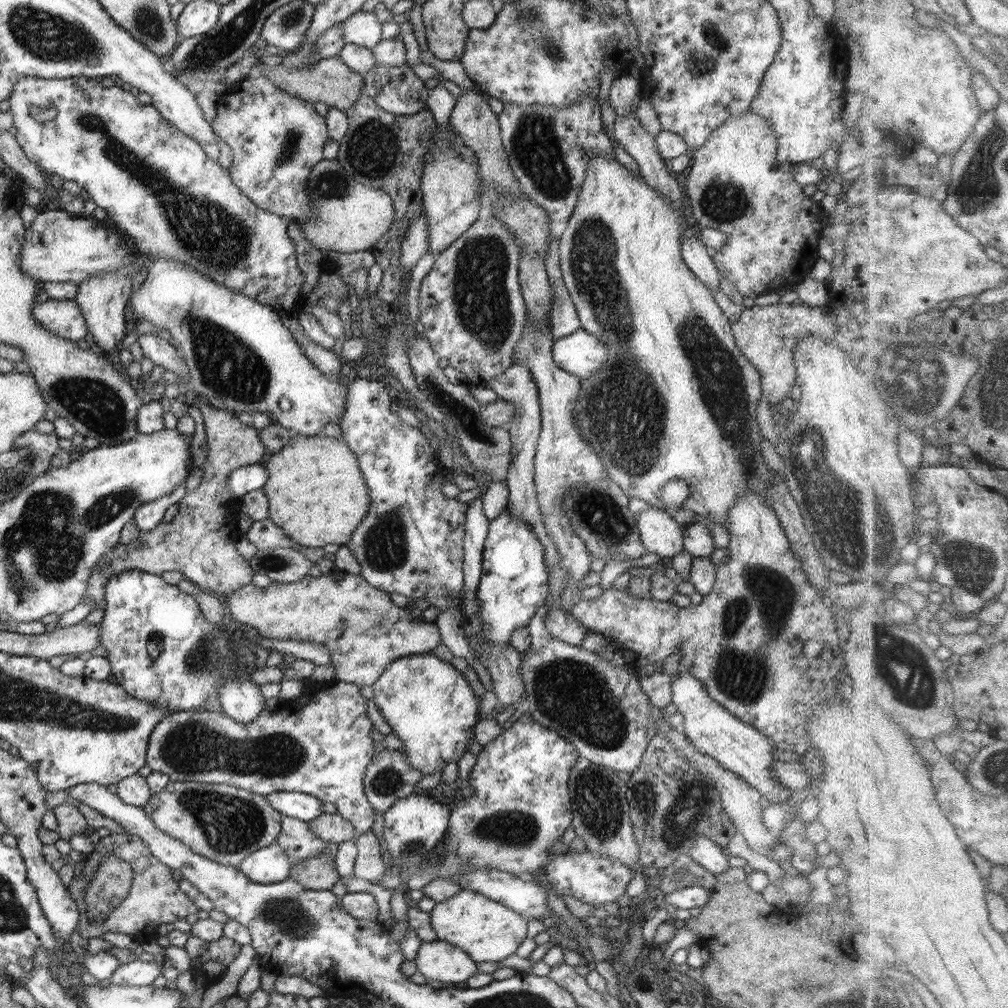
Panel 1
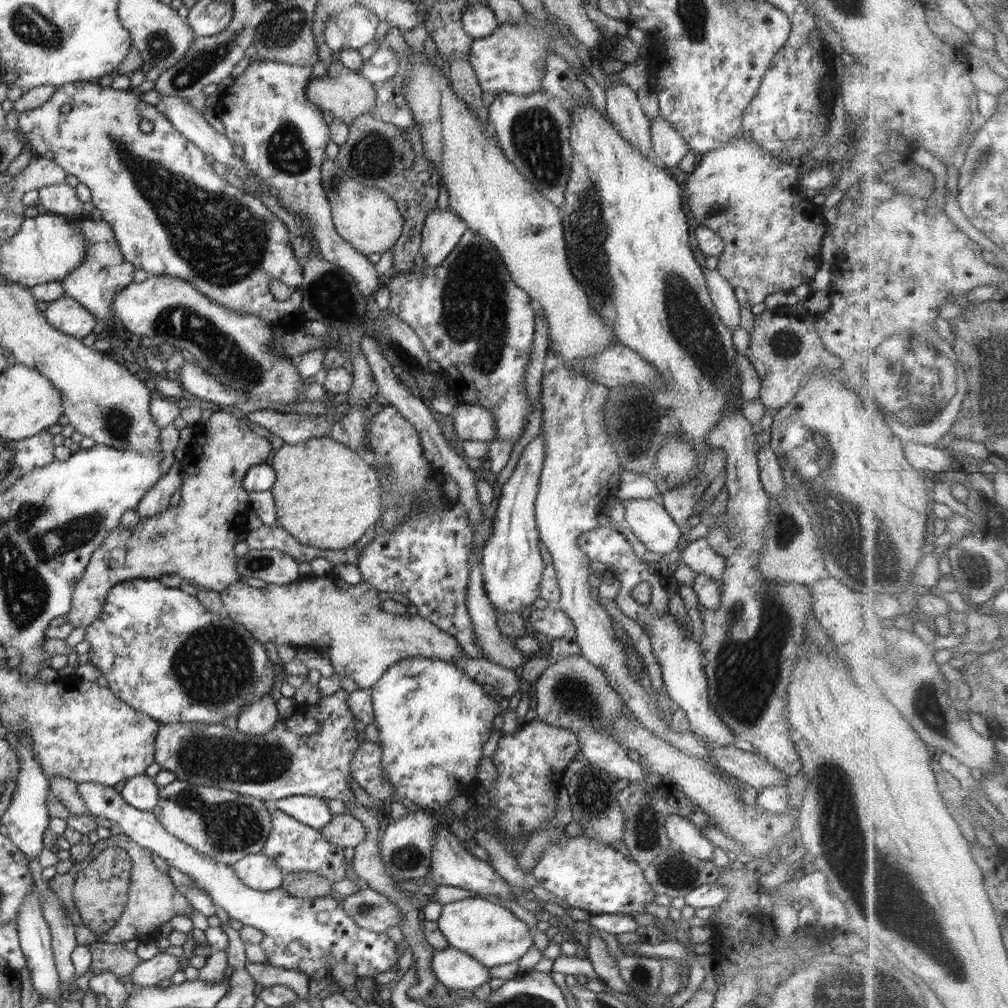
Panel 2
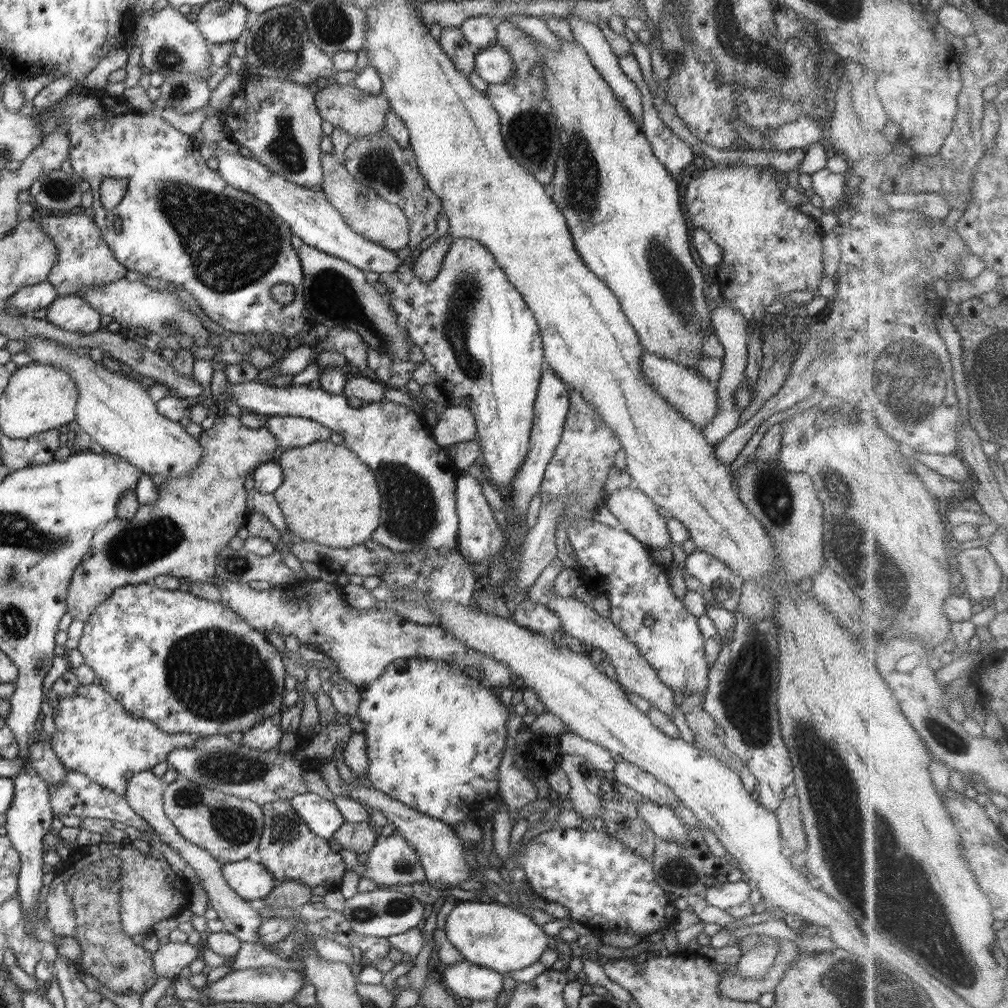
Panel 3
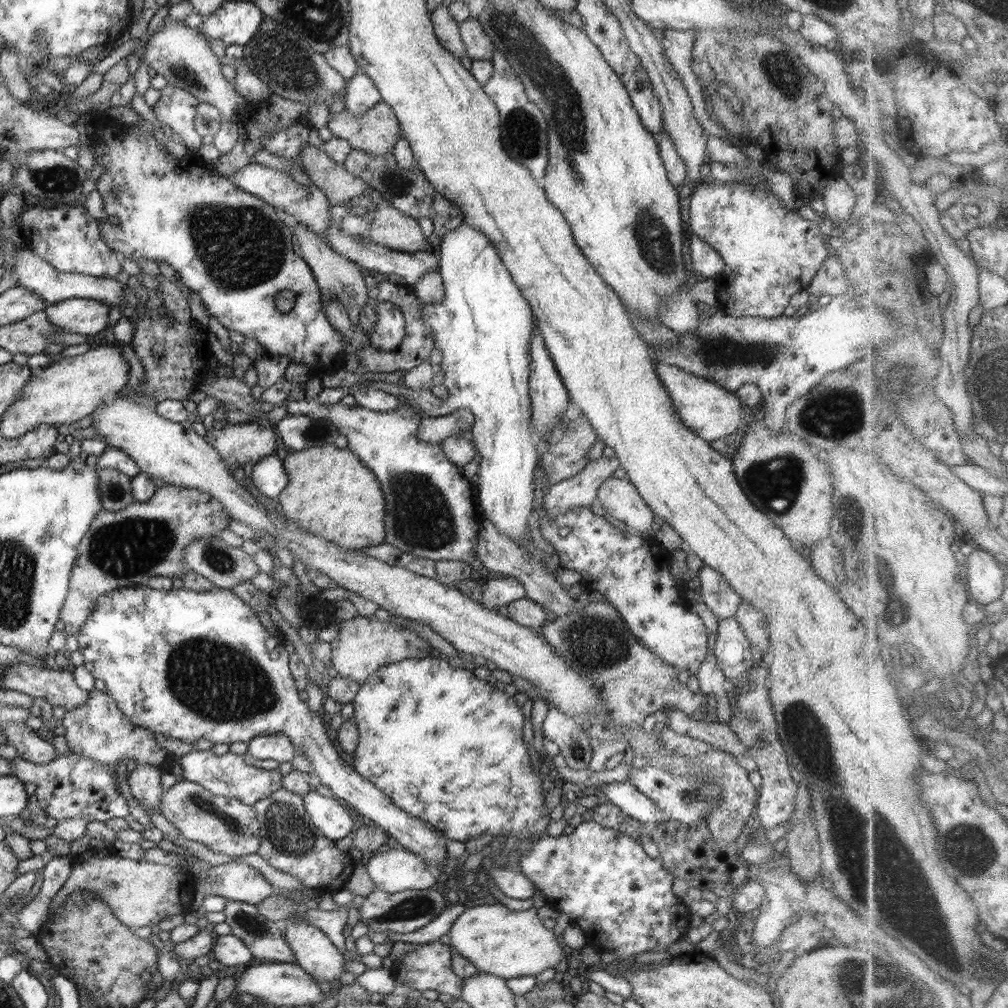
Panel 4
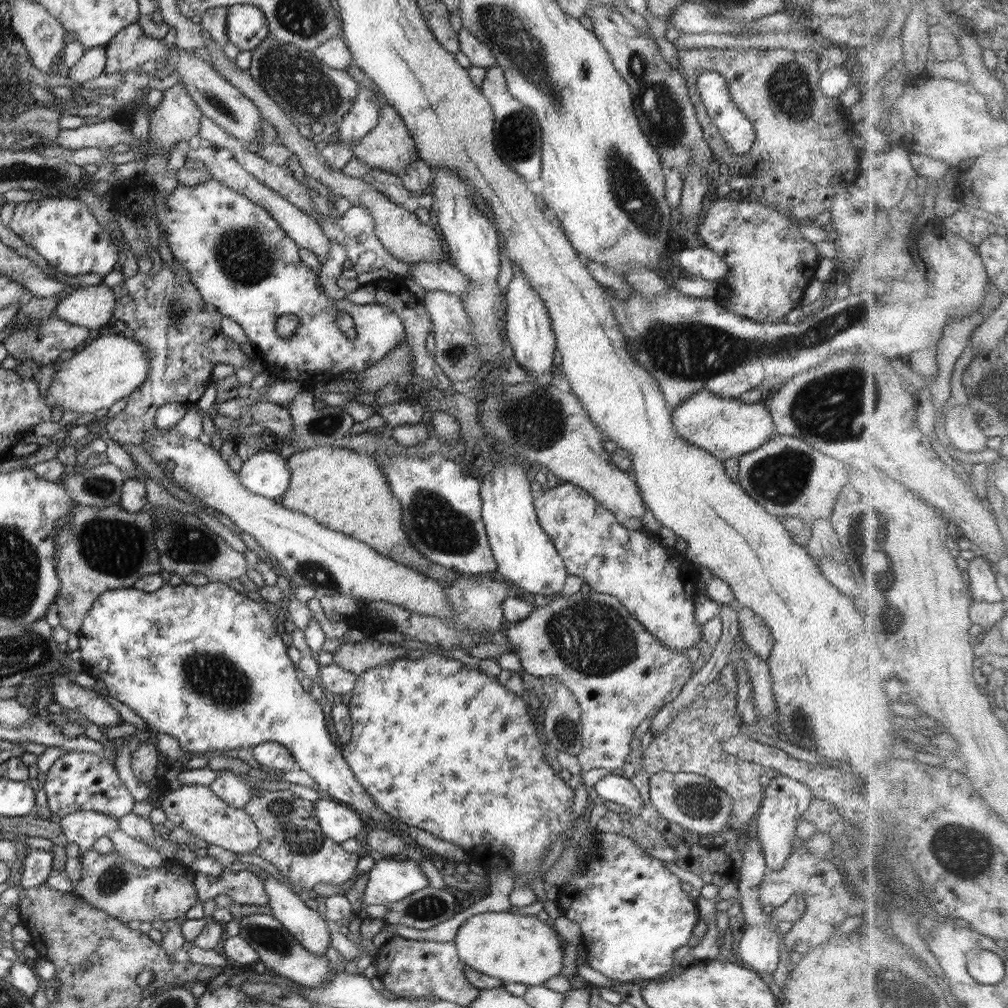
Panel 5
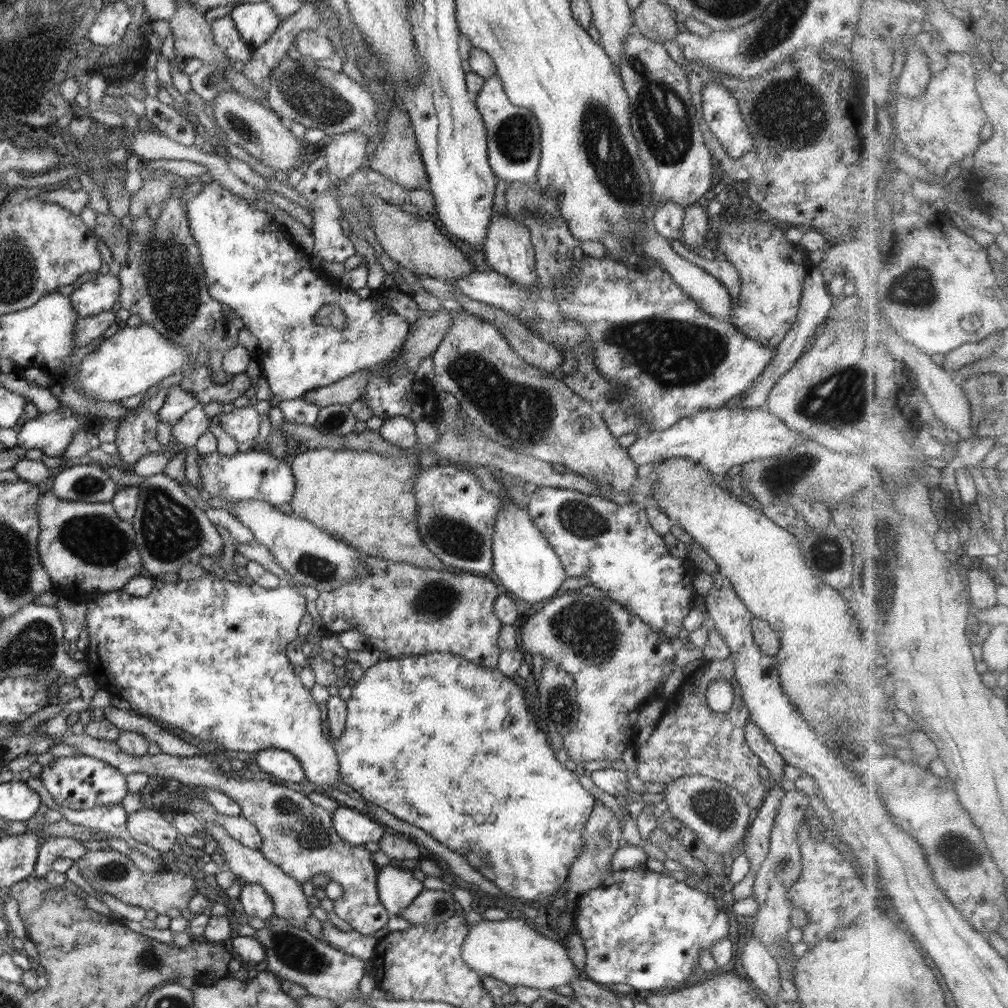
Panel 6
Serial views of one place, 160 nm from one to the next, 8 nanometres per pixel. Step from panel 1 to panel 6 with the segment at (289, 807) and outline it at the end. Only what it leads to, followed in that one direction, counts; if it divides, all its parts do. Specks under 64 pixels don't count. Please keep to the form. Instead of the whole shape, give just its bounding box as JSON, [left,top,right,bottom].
[332,803,386,847]

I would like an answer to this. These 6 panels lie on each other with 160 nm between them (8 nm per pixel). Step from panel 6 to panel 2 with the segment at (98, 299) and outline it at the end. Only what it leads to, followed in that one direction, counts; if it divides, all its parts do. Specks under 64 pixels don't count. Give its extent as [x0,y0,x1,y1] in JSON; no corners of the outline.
[45,295,97,339]

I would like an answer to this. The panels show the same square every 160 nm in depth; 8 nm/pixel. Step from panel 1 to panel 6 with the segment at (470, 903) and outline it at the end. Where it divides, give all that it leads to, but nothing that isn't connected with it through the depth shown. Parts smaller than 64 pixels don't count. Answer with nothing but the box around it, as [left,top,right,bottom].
[461,918,580,990]

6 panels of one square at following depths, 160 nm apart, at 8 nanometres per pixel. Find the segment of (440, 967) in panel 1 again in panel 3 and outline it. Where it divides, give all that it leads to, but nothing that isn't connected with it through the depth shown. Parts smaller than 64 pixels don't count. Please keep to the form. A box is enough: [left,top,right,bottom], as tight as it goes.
[442,959,503,1002]

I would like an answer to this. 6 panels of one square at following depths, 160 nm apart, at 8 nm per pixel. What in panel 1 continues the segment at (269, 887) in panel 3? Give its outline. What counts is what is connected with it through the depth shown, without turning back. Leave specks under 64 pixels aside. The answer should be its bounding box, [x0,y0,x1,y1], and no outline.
[239,842,292,883]

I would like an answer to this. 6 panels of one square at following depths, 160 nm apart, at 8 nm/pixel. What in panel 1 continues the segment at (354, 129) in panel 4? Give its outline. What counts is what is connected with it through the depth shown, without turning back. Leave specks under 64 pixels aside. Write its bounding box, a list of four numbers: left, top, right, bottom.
[262,56,364,112]

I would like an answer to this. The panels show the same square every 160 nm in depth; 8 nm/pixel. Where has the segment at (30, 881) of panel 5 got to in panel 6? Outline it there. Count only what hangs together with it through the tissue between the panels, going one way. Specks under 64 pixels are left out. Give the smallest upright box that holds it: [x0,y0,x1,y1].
[32,837,87,878]

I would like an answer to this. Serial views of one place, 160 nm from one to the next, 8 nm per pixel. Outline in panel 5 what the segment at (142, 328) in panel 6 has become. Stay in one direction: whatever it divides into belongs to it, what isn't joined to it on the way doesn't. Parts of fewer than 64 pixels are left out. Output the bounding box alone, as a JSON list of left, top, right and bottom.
[46,333,149,418]

